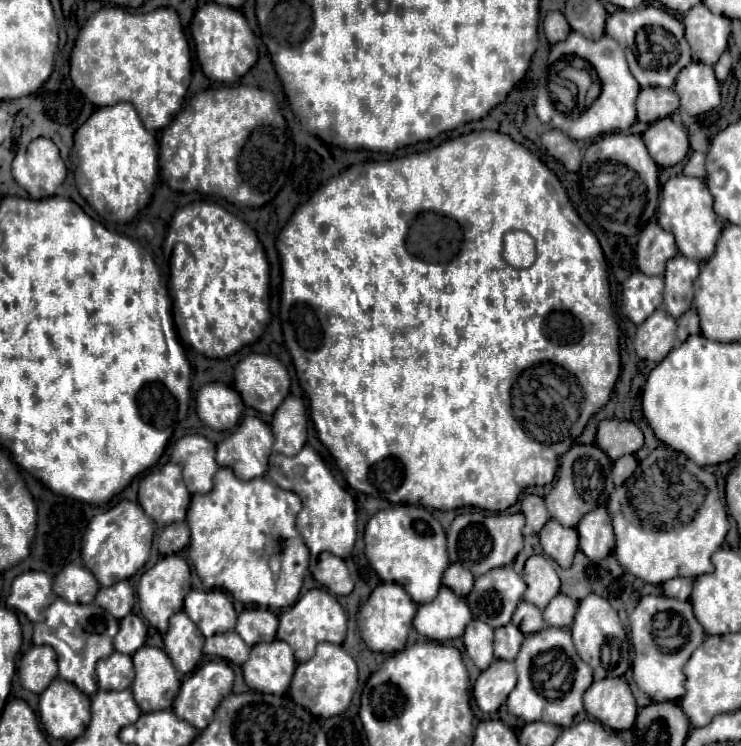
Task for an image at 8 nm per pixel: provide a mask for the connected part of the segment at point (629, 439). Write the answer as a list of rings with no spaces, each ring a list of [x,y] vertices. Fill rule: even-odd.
[[[610,418],[600,422],[596,444],[610,460],[618,460],[626,454],[638,452],[644,444],[644,434],[634,422]]]

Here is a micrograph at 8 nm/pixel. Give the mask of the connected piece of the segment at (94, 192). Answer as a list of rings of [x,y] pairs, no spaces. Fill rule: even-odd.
[[[120,102],[98,108],[74,134],[71,161],[79,193],[108,222],[130,222],[152,198],[158,176],[158,140],[144,128],[132,104]]]

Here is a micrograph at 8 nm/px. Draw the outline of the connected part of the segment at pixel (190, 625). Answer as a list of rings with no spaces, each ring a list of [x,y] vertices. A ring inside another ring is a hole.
[[[176,612],[170,620],[170,630],[164,636],[164,650],[176,664],[176,670],[186,674],[192,672],[202,656],[204,636],[198,626],[188,618],[186,612]]]

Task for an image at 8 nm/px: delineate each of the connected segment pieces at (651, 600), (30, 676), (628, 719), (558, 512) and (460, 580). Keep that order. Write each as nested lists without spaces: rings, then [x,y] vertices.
[[[642,596],[630,614],[630,636],[634,646],[632,678],[636,686],[648,694],[654,702],[674,702],[684,696],[684,664],[690,654],[704,642],[704,630],[700,628],[690,602],[682,602],[668,596]]]
[[[32,646],[20,658],[20,684],[30,692],[44,692],[48,684],[58,676],[56,652],[52,646]]]
[[[604,678],[594,682],[584,694],[584,708],[612,730],[628,730],[636,720],[636,700],[624,678]]]
[[[574,446],[560,458],[560,470],[554,488],[546,494],[546,508],[554,520],[564,526],[576,526],[588,512],[588,504],[580,498],[574,486],[574,462],[578,460],[580,446]]]
[[[450,564],[448,572],[444,572],[444,586],[452,588],[458,596],[468,596],[474,586],[474,576],[466,568],[460,568],[460,564]]]

